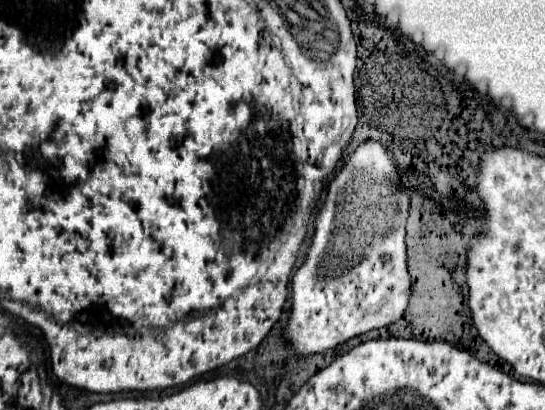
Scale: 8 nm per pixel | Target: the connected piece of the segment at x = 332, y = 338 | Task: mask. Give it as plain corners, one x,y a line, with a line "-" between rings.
366,140
350,154
346,166
328,182
326,204
316,218
316,232
308,250
306,262
298,268
292,280
292,314
286,324
286,336
290,346
298,354
318,354
338,344
344,344
352,336
388,326
396,322
410,298
410,276
406,272
406,216
408,194
404,192
392,154
378,142

